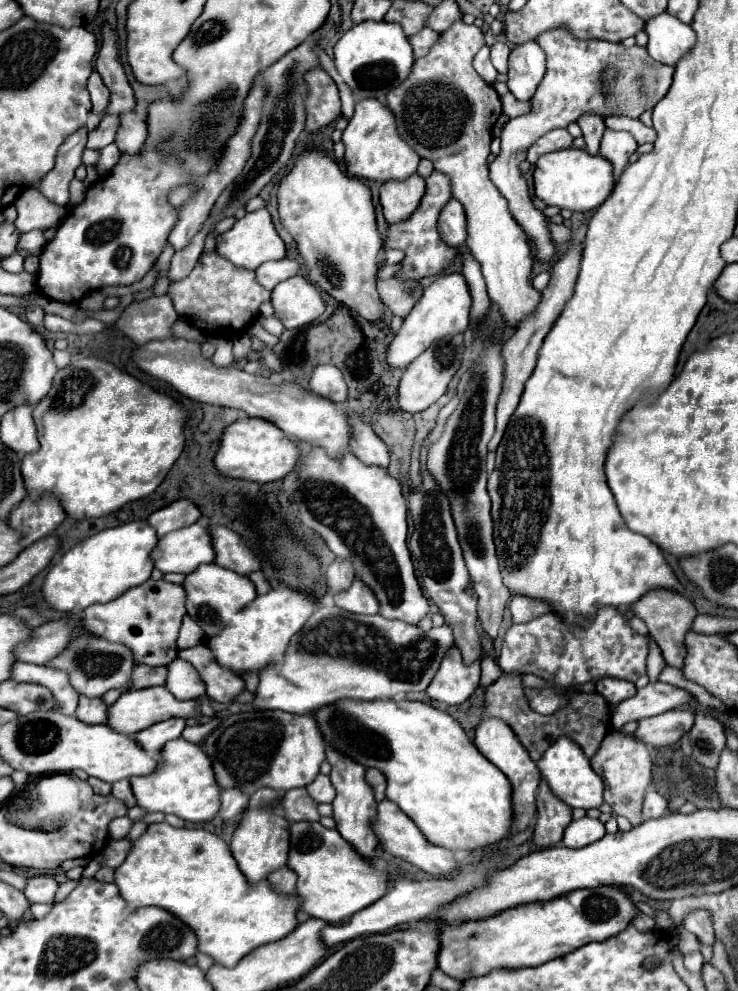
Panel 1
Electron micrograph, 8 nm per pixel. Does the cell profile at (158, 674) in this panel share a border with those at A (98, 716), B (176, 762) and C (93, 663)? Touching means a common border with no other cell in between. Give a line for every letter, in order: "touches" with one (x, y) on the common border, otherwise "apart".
A: apart
B: apart
C: touches (129, 676)

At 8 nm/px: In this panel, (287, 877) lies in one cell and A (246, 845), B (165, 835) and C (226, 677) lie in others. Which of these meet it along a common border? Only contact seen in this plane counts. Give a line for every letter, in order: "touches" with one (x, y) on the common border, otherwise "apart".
A: touches (275, 871)
B: touches (276, 891)
C: apart

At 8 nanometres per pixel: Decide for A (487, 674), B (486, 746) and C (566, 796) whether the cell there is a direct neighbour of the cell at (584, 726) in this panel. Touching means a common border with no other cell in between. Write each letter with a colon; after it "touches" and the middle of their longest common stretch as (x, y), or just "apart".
A: touches (495, 682)
B: touches (513, 733)
C: touches (572, 742)

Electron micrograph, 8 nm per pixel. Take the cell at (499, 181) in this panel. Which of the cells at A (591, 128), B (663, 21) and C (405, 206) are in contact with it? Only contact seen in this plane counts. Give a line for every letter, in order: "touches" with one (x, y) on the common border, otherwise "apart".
A: touches (593, 113)
B: touches (657, 60)
C: apart

